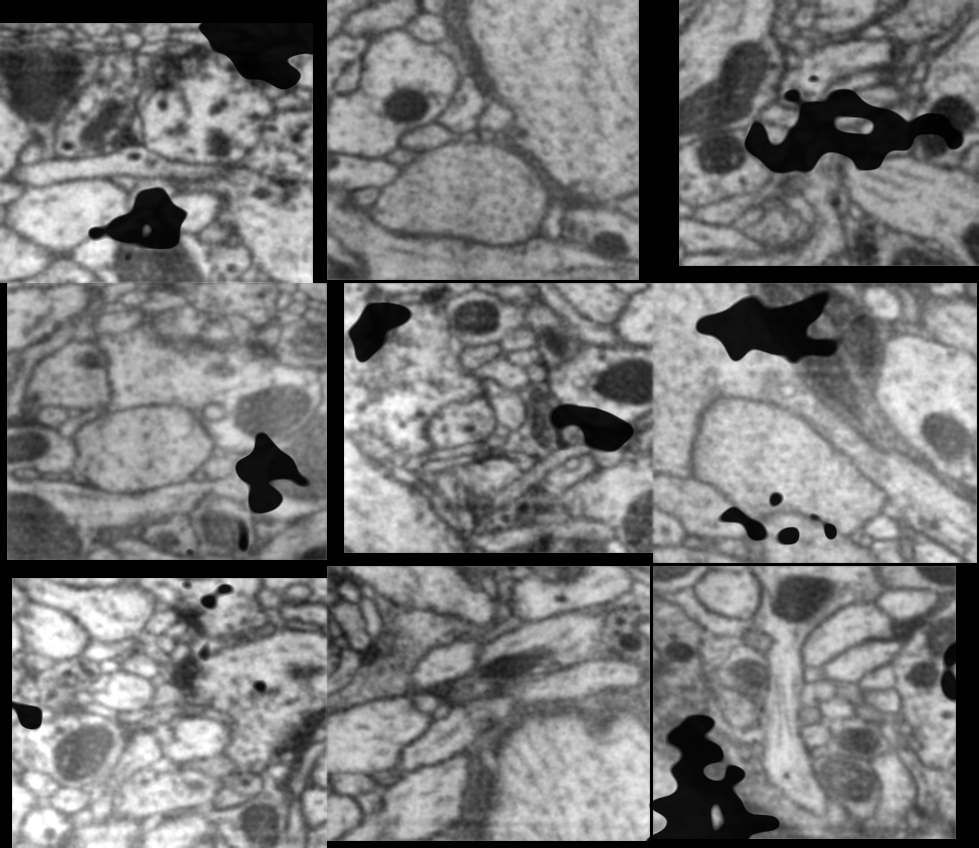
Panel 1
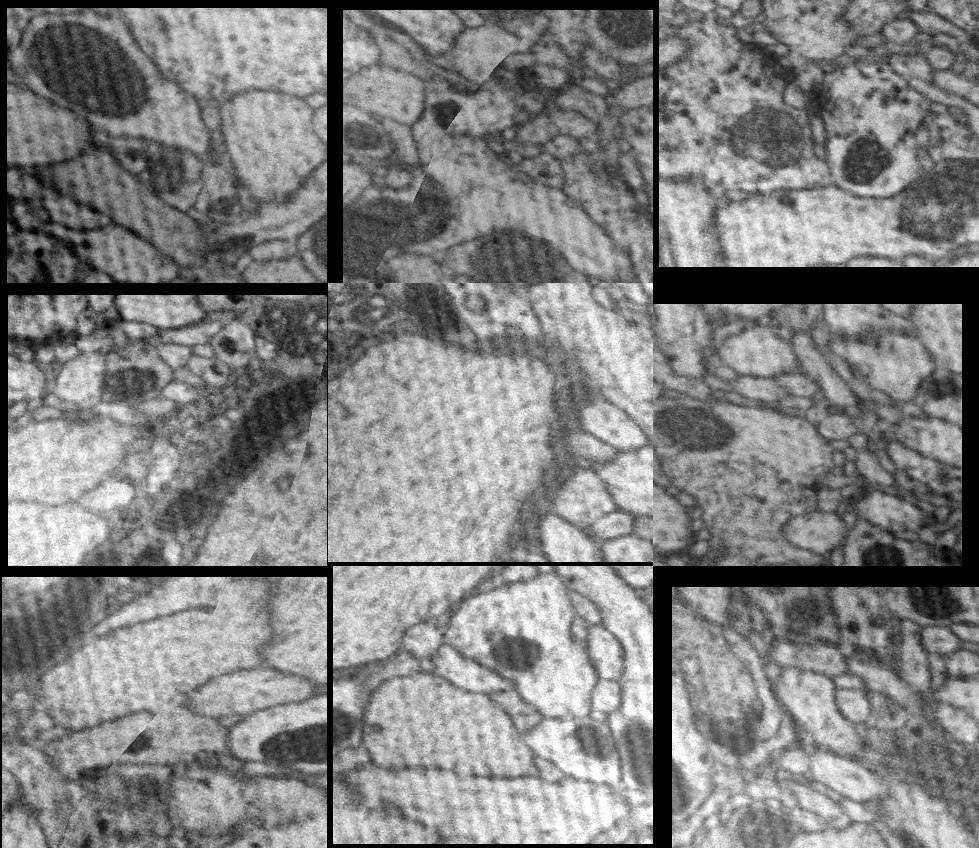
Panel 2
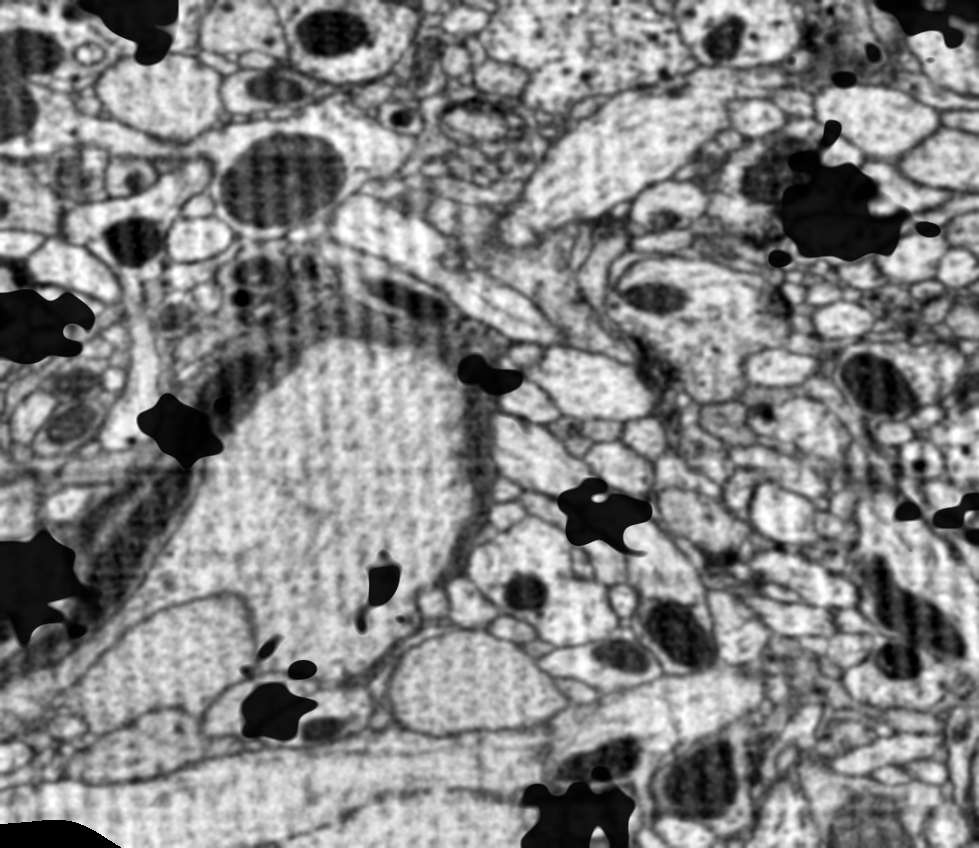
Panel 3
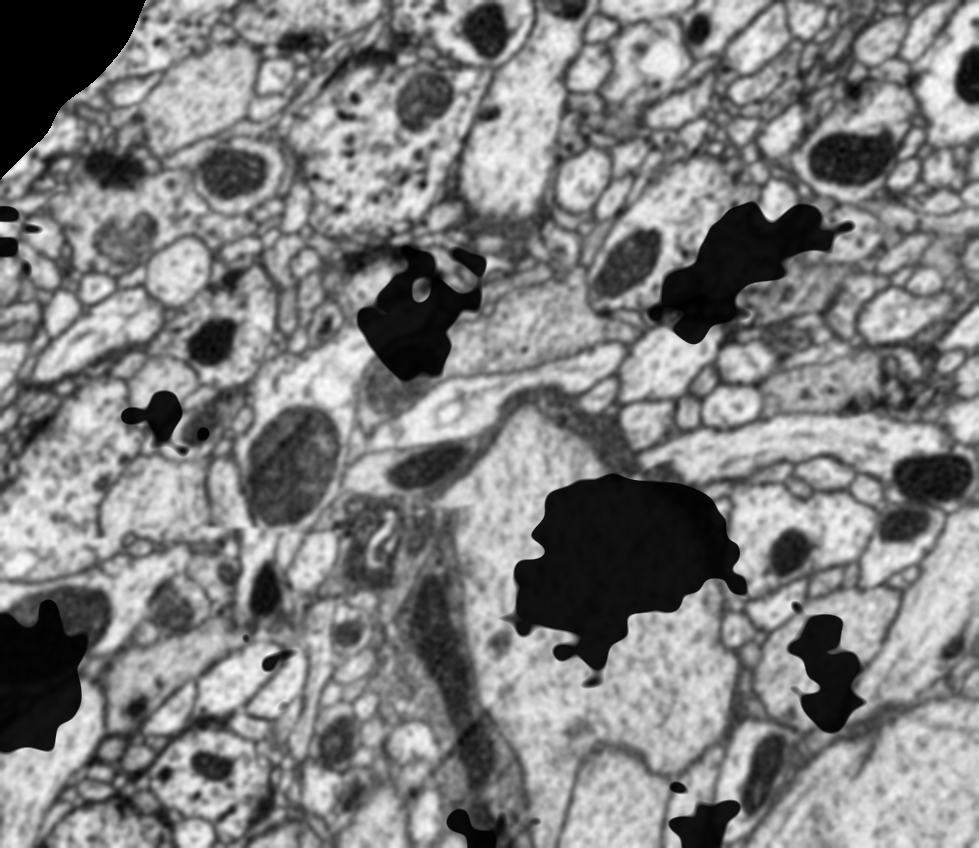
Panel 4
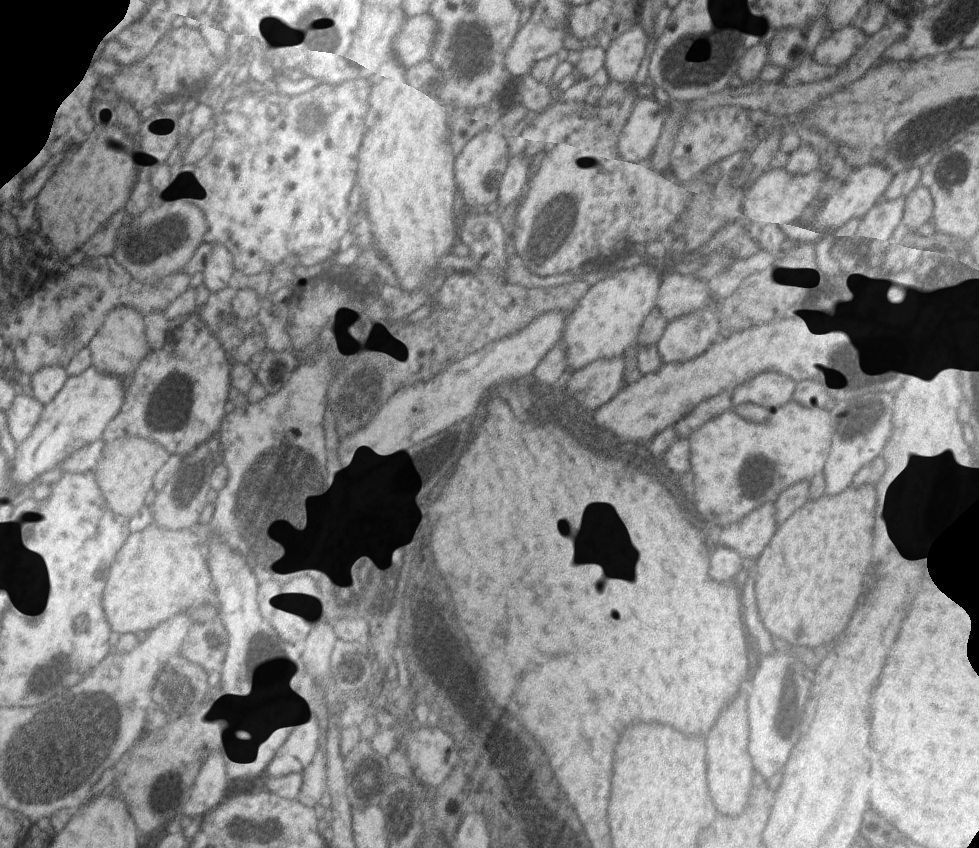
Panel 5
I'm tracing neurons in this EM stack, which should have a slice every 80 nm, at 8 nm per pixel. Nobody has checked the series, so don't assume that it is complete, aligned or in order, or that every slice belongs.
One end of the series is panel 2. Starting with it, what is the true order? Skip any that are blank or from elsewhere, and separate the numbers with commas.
2, 4, 5, 3, 1

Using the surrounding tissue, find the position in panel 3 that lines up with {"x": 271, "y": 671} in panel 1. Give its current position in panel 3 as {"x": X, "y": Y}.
{"x": 686, "y": 301}

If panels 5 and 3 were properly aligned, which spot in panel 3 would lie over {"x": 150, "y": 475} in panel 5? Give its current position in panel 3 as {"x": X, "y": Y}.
{"x": 254, "y": 49}

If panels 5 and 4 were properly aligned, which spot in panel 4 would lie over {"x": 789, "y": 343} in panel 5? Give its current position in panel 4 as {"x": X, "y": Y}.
{"x": 857, "y": 438}

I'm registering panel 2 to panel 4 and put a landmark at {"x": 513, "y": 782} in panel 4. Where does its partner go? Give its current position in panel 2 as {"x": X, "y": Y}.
{"x": 168, "y": 559}

